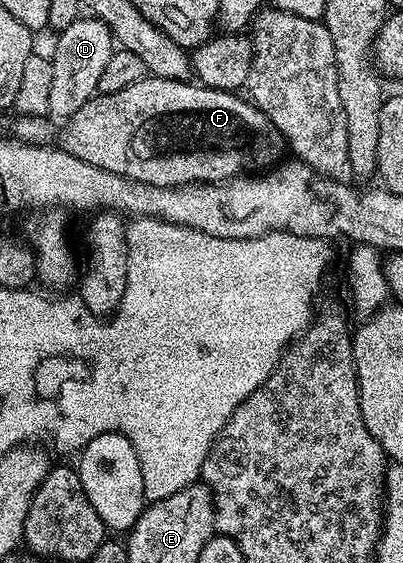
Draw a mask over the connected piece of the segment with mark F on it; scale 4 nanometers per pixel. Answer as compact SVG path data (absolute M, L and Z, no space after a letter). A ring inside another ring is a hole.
M147 75L140 83L132 83L132 87L124 87L124 91L112 91L111 93L98 93L76 115L65 118L62 134L59 135L57 144L68 155L76 155L76 159L84 159L84 163L92 163L92 167L100 167L104 171L112 171L121 177L127 177L133 181L139 181L145 185L156 187L172 187L177 185L213 185L219 181L231 181L234 177L253 174L255 171L265 171L281 162L284 154L284 140L277 127L267 119L245 96L234 91L224 89L209 89L207 85L191 83L190 81L173 81Z

